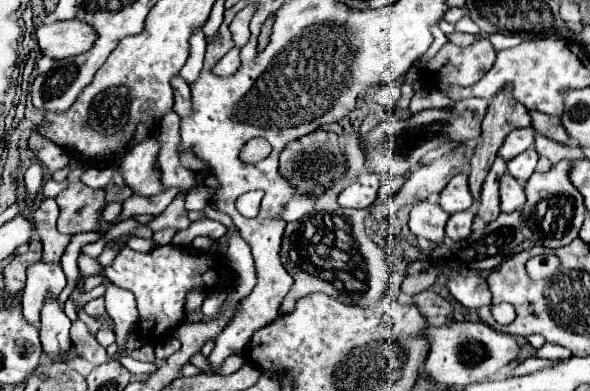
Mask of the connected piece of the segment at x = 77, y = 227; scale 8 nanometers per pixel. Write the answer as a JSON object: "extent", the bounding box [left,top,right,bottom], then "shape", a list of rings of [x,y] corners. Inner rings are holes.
{"extent":[55,169,105,235],"shape":[[[73,169],[69,173],[69,189],[59,193],[55,197],[61,213],[57,219],[57,231],[75,235],[85,231],[97,231],[99,229],[99,217],[101,209],[105,205],[105,193],[103,189],[91,189],[87,185],[81,185],[79,175],[83,169]]]}

